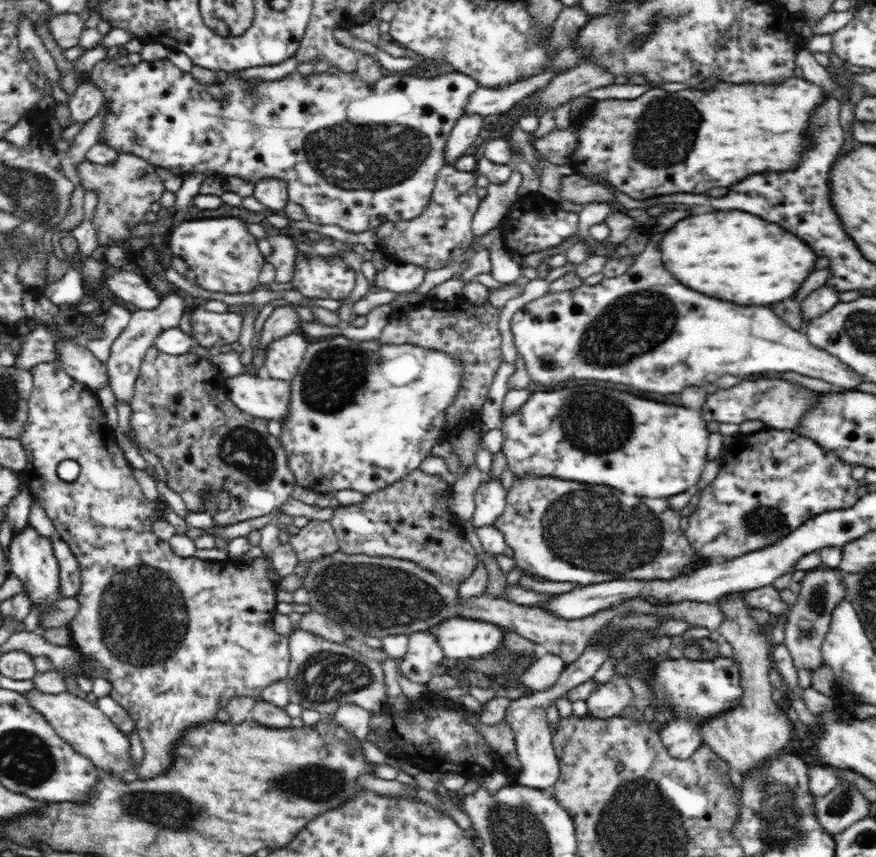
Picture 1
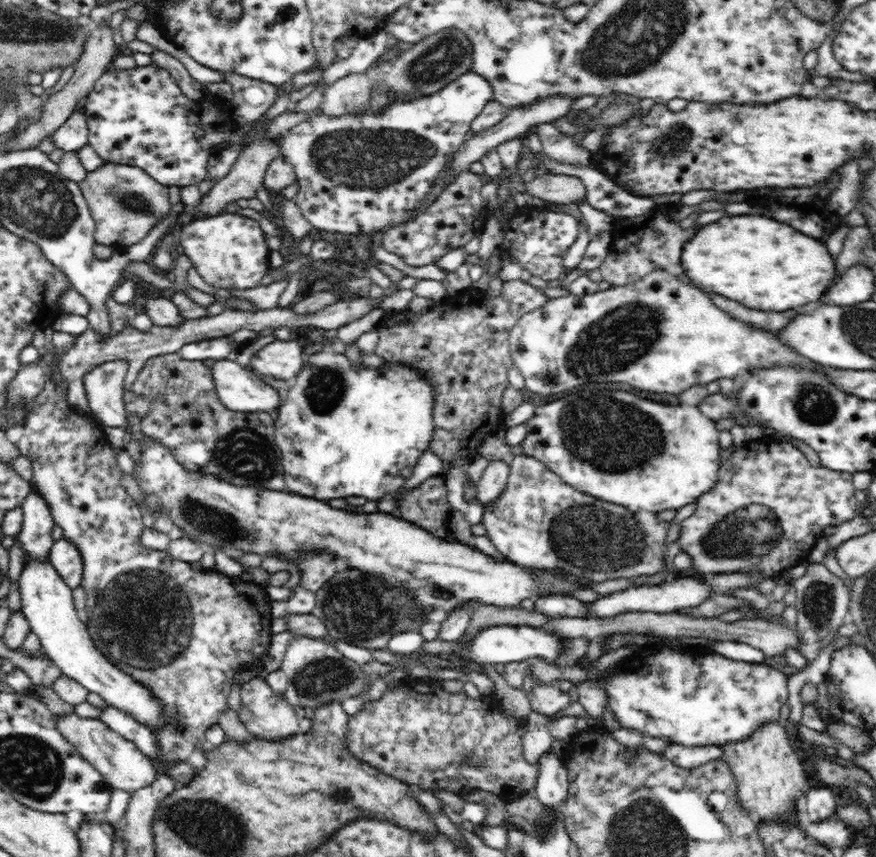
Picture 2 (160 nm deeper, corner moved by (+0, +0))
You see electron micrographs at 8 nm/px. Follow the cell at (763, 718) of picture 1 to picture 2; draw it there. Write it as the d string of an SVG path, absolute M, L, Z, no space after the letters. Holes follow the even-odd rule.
M778 720L762 724L748 740L732 742L720 747L724 749L722 759L728 763L737 783L737 796L741 805L750 814L758 814L759 822L788 822L788 816L796 812L796 804L803 805L804 796L808 794L810 786L802 764L788 741L788 732L779 725Z

